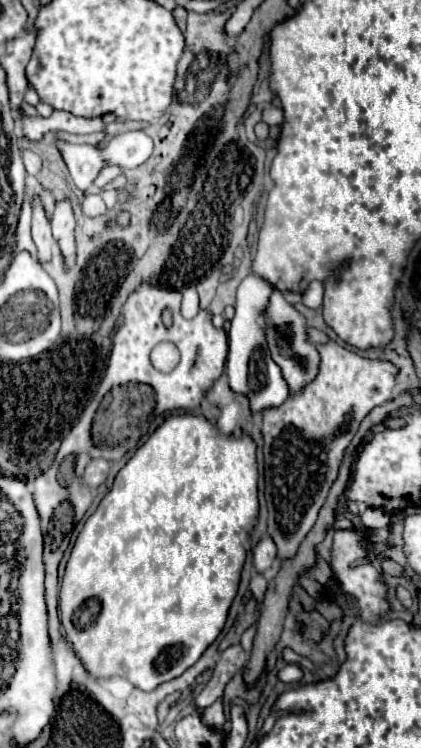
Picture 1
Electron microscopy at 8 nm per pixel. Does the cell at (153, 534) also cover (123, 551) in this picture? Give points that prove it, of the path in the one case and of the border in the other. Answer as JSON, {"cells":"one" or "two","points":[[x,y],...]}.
{"cells":"one","points":[[133,562]]}

